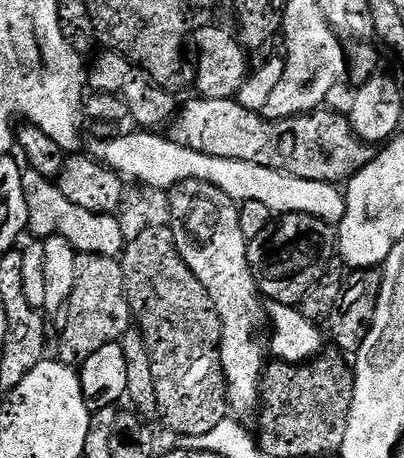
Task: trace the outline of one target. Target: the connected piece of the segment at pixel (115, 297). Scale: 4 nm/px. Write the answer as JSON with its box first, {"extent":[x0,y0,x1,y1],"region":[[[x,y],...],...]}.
{"extent":[60,254,134,366],"region":[[[91,254],[76,261],[74,290],[70,294],[63,313],[64,329],[60,332],[60,363],[79,366],[90,354],[102,350],[102,346],[123,341],[128,329],[133,327],[134,317],[127,304],[123,284],[121,261],[111,257],[97,258]]]}

